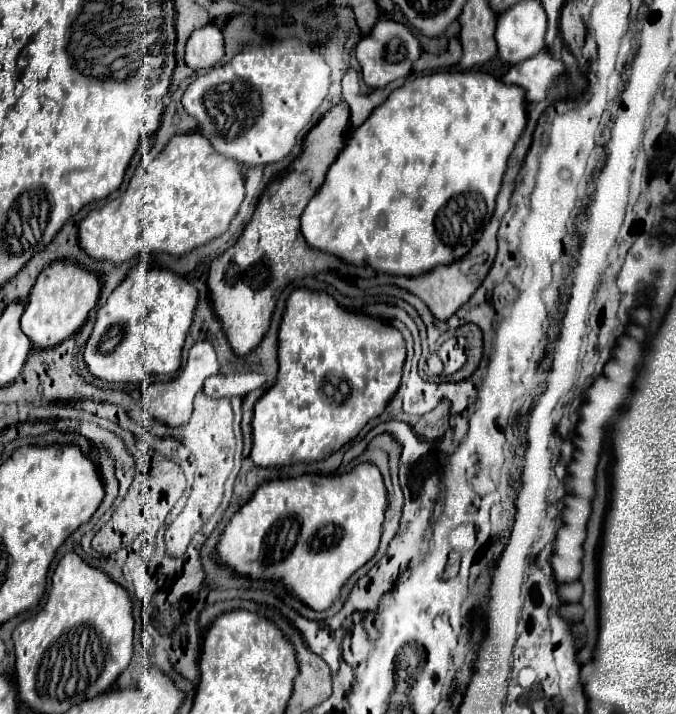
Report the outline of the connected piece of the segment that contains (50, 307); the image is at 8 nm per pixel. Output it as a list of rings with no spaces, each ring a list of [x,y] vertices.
[[[55,261],[41,269],[37,283],[31,289],[29,303],[25,305],[25,313],[21,317],[21,329],[31,339],[31,343],[39,349],[49,349],[73,337],[83,323],[87,321],[89,311],[97,305],[101,291],[99,277],[87,269],[81,269],[73,261]]]

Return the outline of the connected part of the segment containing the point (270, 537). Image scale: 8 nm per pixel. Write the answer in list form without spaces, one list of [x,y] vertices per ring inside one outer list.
[[[361,463],[347,475],[267,481],[225,527],[215,561],[235,575],[277,579],[299,601],[315,611],[325,611],[339,597],[343,583],[375,555],[385,505],[383,477],[371,463]]]

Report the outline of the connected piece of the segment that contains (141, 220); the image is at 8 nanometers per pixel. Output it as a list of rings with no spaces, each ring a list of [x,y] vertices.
[[[199,131],[175,135],[143,173],[133,175],[121,197],[81,221],[79,247],[89,257],[111,263],[151,253],[187,255],[229,229],[243,197],[245,181],[237,161],[217,155]]]

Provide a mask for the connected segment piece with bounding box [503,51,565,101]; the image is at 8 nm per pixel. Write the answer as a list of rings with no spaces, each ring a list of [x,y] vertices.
[[[541,51],[535,57],[513,65],[503,81],[509,85],[519,85],[525,89],[525,99],[527,101],[543,101],[545,99],[545,89],[553,83],[557,75],[563,73],[563,63],[555,59],[549,51]]]

